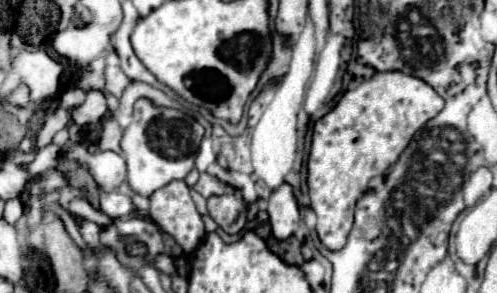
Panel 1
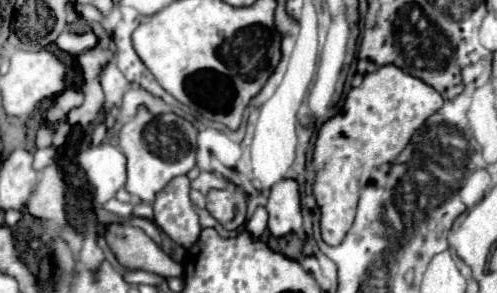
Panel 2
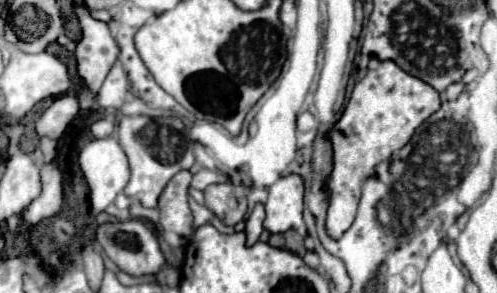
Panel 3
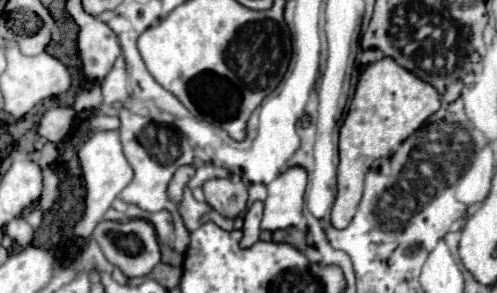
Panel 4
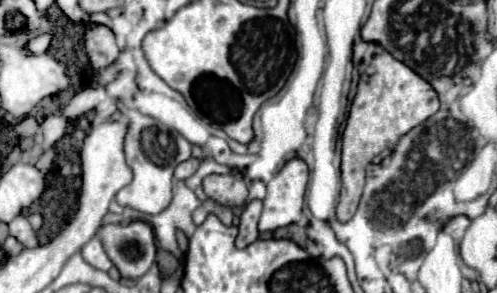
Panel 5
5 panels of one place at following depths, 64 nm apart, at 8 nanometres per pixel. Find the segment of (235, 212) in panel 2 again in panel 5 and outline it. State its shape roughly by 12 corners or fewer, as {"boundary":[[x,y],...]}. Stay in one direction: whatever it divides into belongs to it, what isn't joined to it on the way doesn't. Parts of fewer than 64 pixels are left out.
{"boundary":[[238,174],[204,178],[208,198],[240,206],[248,184]]}

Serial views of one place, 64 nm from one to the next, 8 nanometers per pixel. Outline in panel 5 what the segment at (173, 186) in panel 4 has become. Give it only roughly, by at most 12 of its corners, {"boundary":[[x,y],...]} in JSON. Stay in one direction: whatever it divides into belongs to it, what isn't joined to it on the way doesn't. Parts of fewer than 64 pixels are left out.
{"boundary":[[194,156],[180,162],[174,170],[178,180],[196,172],[200,160]]}

